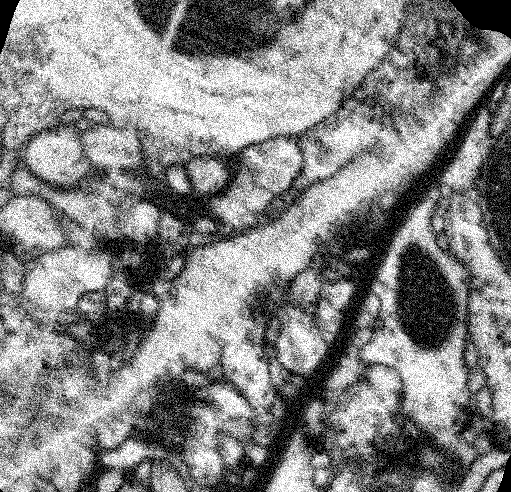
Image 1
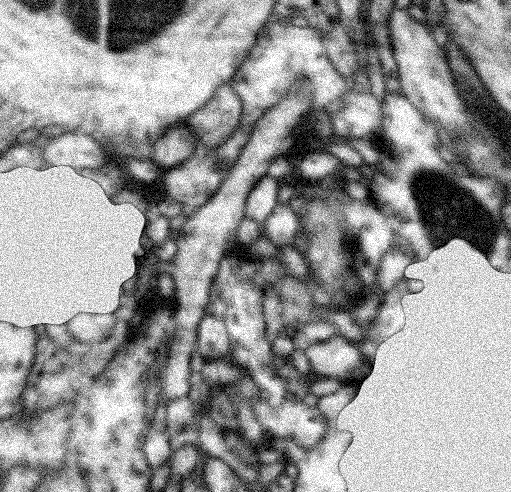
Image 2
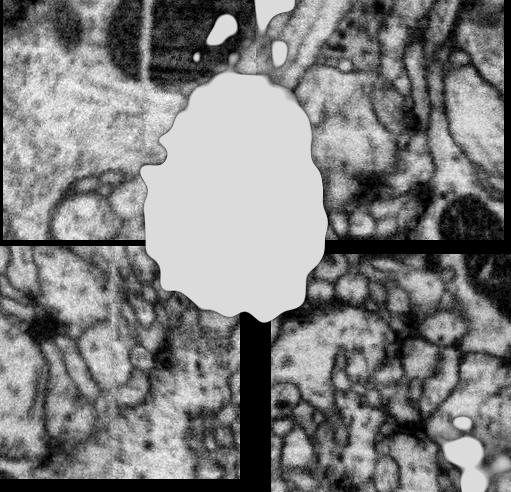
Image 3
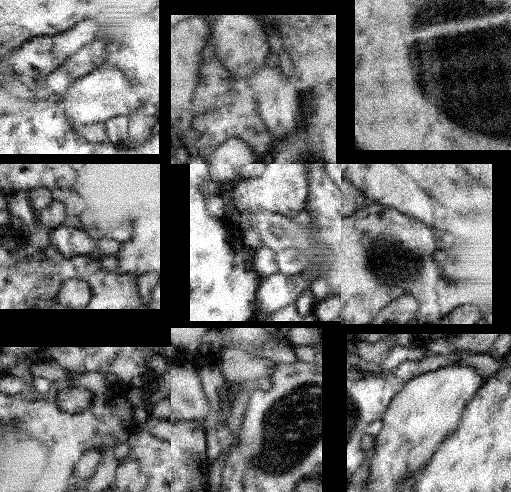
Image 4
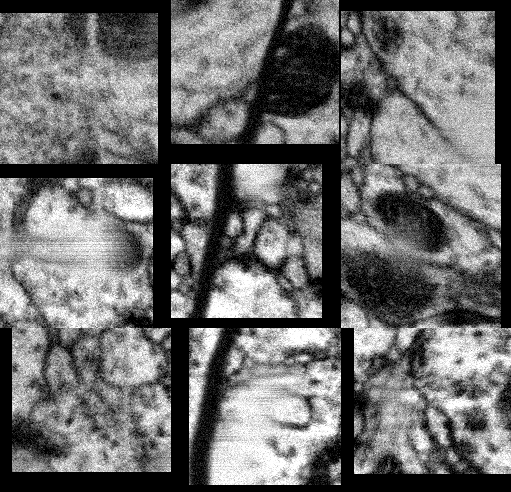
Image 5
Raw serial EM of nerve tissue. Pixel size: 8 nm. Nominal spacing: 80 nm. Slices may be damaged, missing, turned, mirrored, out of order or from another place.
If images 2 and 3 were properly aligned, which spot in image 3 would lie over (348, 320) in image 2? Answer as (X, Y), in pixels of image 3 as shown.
(405, 363)

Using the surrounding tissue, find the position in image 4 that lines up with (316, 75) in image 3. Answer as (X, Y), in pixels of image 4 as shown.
(419, 231)

